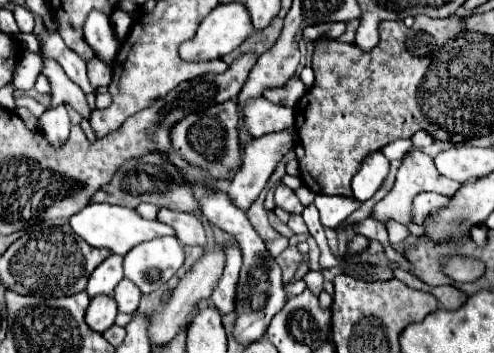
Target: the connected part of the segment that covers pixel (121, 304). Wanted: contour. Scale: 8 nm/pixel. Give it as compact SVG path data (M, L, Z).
M123 279L113 293L117 307L121 313L135 313L141 301L141 291L137 291L137 287L133 287L133 283L129 279Z

